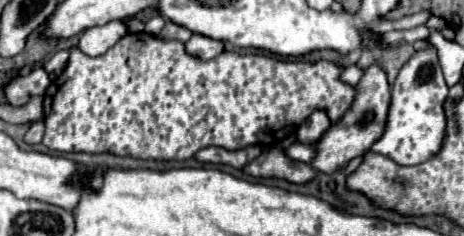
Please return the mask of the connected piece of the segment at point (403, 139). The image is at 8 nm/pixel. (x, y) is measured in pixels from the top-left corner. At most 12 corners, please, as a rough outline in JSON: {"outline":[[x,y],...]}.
{"outline":[[436,48],[400,70],[372,152],[422,164],[446,136]]}

